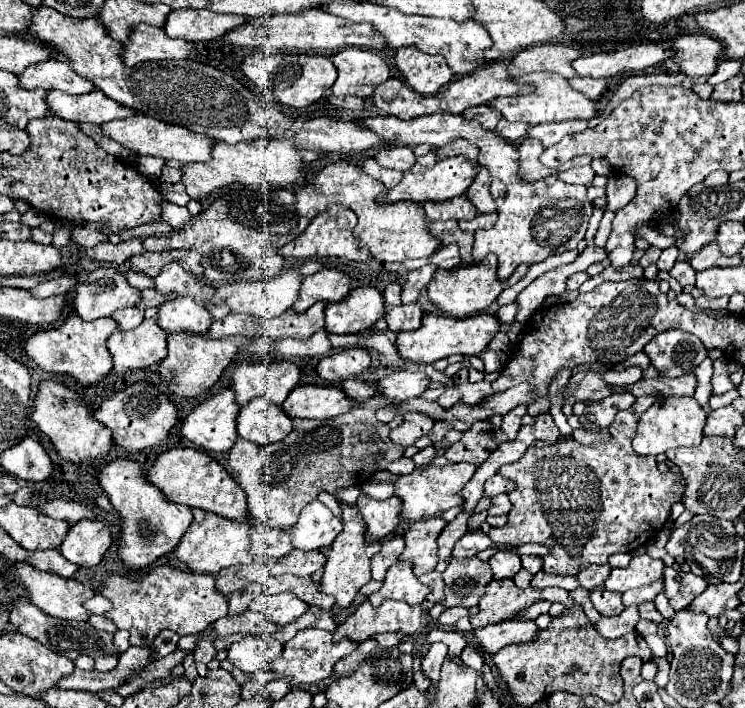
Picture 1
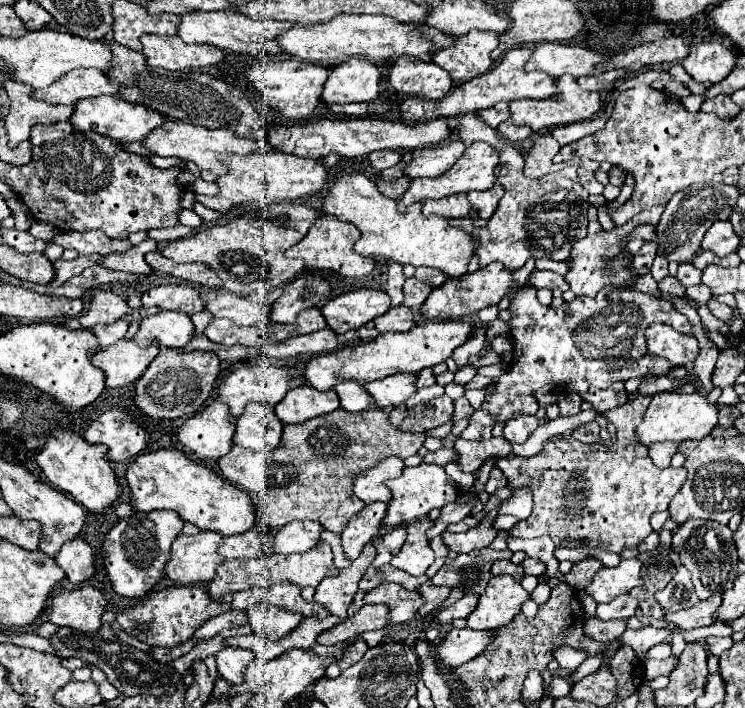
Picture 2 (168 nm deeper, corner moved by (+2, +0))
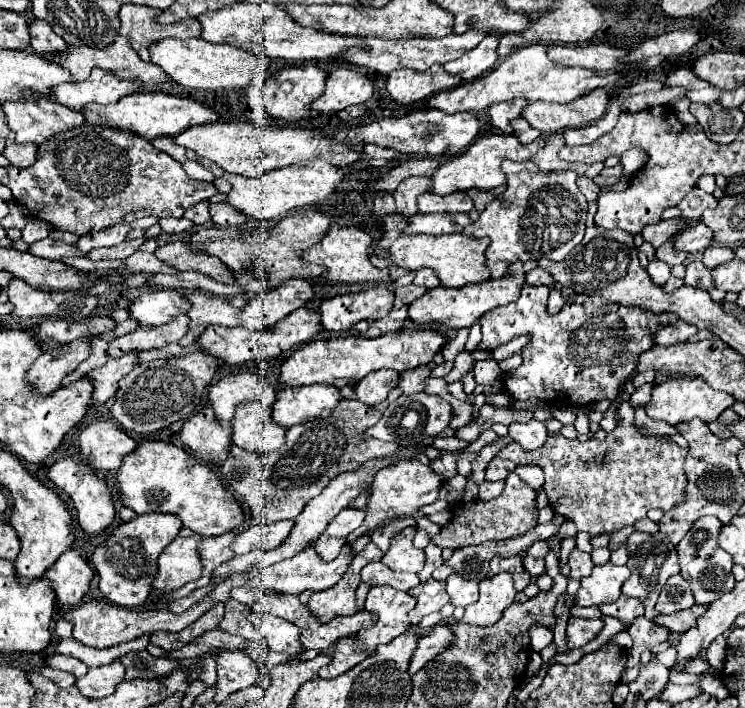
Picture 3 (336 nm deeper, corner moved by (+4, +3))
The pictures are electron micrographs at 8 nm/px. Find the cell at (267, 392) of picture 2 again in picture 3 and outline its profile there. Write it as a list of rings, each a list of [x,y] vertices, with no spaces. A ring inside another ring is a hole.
[[[253,372],[229,374],[209,388],[209,402],[217,420],[231,420],[239,404],[253,400],[259,400],[271,409],[275,402],[275,390]]]

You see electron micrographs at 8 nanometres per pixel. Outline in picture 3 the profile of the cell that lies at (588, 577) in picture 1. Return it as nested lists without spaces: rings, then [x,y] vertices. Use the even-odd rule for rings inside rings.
[[[573,550],[569,556],[569,568],[571,568],[571,574],[569,574],[571,580],[581,580],[581,578],[589,576],[589,572],[593,570],[591,556],[587,552]]]

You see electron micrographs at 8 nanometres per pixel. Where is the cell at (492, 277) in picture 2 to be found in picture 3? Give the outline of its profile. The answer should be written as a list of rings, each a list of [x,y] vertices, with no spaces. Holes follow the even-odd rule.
[[[515,262],[509,266],[507,274],[503,278],[491,278],[487,282],[481,284],[467,284],[461,288],[447,288],[447,286],[437,286],[427,290],[425,296],[417,298],[411,306],[409,306],[409,318],[415,324],[429,324],[429,322],[443,322],[445,326],[453,326],[453,328],[465,328],[471,326],[477,318],[481,318],[485,312],[497,308],[497,306],[505,306],[513,300],[519,298],[521,286],[525,284],[525,270],[523,270],[523,262]]]

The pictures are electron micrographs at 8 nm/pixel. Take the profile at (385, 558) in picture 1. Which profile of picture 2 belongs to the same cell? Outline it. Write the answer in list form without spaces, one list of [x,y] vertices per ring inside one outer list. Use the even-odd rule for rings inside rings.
[[[395,527],[391,529],[389,533],[381,535],[381,537],[375,537],[373,539],[373,545],[377,549],[377,557],[373,561],[375,567],[381,567],[385,563],[389,563],[397,553],[399,553],[399,547],[403,545],[403,539],[405,539],[407,531],[405,527]]]

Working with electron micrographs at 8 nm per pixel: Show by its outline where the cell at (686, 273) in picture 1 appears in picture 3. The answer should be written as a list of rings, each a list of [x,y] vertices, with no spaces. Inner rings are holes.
[[[691,262],[691,264],[687,264],[685,284],[693,286],[693,288],[701,288],[701,290],[711,290],[713,288],[711,270],[707,266],[703,266],[703,262]]]

